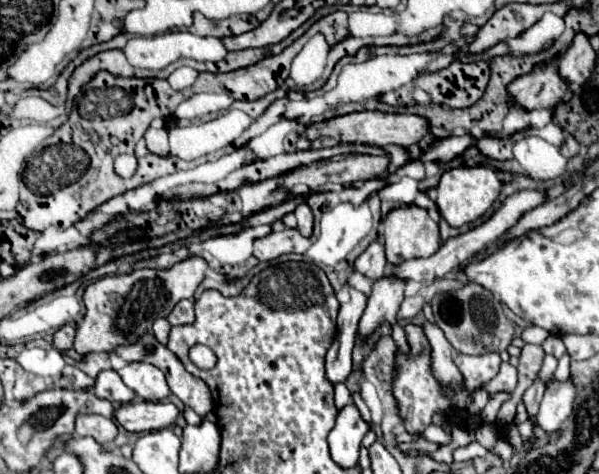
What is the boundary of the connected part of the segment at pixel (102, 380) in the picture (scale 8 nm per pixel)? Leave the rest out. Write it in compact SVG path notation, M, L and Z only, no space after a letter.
M107 369L107 371L101 371L95 379L95 395L101 397L101 399L109 399L113 403L131 403L135 399L135 393L133 389L129 389L123 379L119 377L117 371L113 369Z

